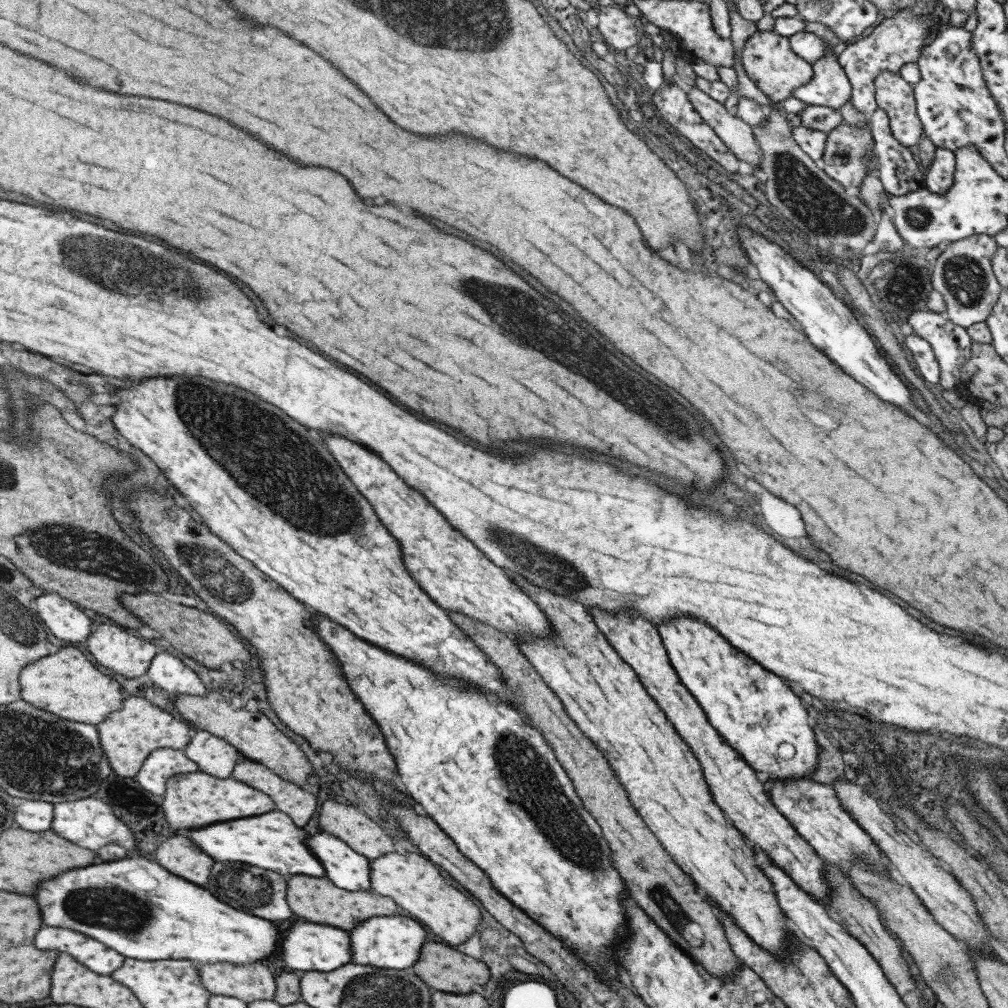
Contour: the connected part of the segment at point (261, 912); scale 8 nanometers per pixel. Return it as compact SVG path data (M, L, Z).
M215 862L209 874L209 880L205 884L205 890L213 892L217 900L229 904L231 908L237 908L247 914L255 914L265 920L285 920L291 916L287 904L285 904L285 878L267 872L263 868L253 868L249 864L237 864L237 862Z

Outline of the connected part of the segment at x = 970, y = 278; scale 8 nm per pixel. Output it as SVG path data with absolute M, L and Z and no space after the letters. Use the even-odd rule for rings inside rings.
M971 235L942 247L933 264L931 284L943 297L946 304L943 314L949 322L966 329L987 318L1001 289L990 265L991 256L998 249L993 237L987 235Z

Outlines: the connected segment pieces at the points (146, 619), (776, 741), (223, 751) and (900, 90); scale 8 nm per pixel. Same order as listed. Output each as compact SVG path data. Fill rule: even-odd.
M147 592L122 594L121 603L133 616L139 617L149 628L157 630L163 638L163 643L215 672L219 671L219 666L223 662L235 665L249 659L249 652L245 646L235 639L222 620L207 610L202 611L197 606L189 607L176 604Z
M677 617L656 624L668 661L681 684L705 713L713 730L755 771L761 779L805 779L815 770L817 743L807 725L801 700L783 680L733 648L714 628L700 618ZM779 744L791 744L794 754L784 760L777 755Z
M198 729L183 752L198 766L199 771L215 778L229 777L239 756L237 749L223 739Z
M881 71L877 74L873 79L873 84L876 108L885 112L893 138L904 147L918 144L923 132L921 123L916 116L912 85L901 79L899 73L895 74L889 71Z

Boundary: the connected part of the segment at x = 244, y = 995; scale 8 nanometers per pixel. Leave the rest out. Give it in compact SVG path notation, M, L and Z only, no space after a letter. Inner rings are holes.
M259 962L247 965L197 964L197 974L211 994L231 996L246 1004L257 1000L273 1001L274 977Z

